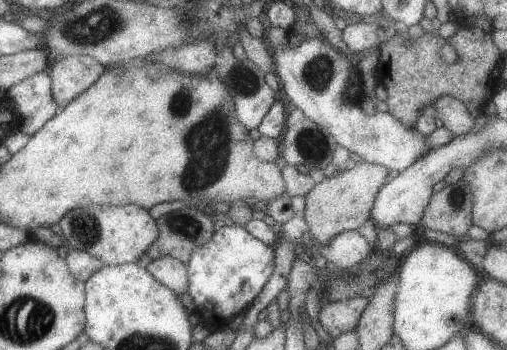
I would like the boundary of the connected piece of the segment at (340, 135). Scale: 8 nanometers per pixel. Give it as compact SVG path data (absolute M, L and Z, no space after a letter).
M310 38L304 41L296 48L276 47L270 49L273 56L274 75L278 79L280 89L284 91L284 99L287 99L291 105L298 108L310 121L320 127L324 127L328 133L336 140L337 145L344 147L349 152L356 153L363 161L382 165L387 170L396 169L401 172L409 165L412 165L420 157L424 157L430 148L425 145L426 135L420 135L413 126L404 127L396 117L386 111L375 112L372 115L366 115L364 110L355 103L350 103L344 99L343 92L348 85L350 75L350 60L342 52L325 40Z

